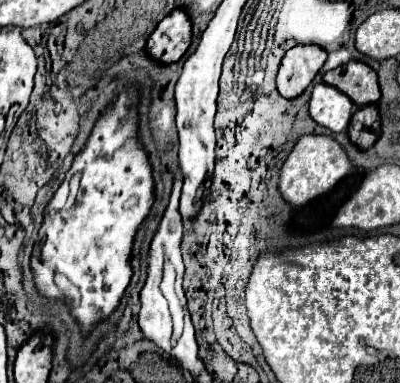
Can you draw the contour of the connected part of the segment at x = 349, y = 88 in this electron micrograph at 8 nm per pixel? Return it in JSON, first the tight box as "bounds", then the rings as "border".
{"bounds":[324,61,382,105],"border":[[[348,61],[346,65],[328,71],[324,83],[338,87],[358,105],[376,103],[382,97],[378,73],[364,61]]]}

